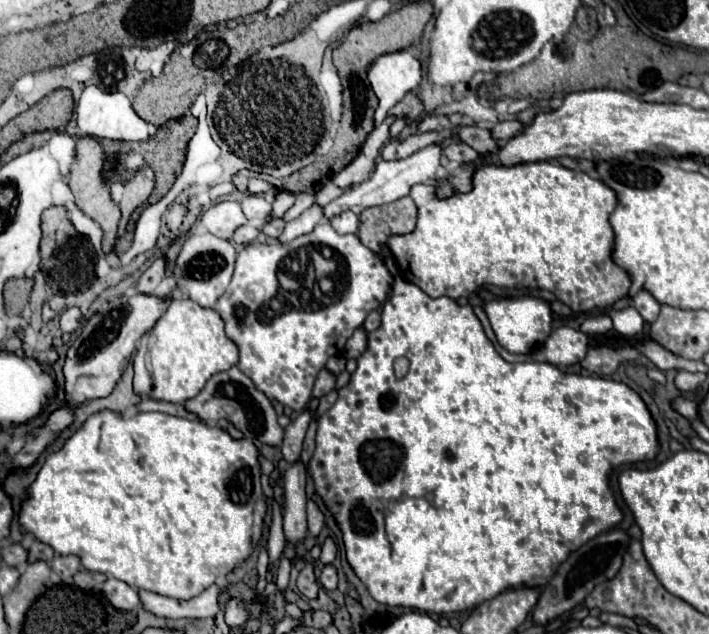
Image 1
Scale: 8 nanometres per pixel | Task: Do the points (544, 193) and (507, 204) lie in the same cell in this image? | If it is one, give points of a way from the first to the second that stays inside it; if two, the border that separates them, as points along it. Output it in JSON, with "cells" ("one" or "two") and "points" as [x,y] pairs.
{"cells":"one","points":[[531,204],[531,215],[516,206]]}

